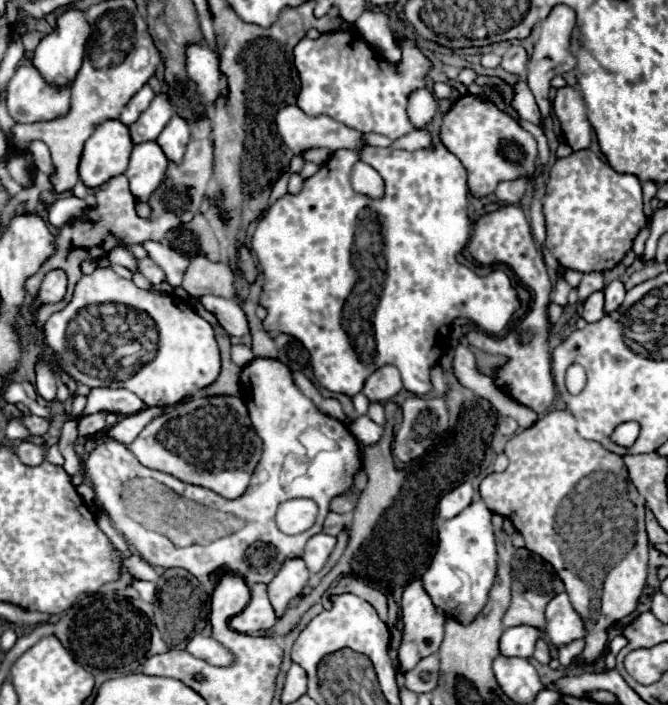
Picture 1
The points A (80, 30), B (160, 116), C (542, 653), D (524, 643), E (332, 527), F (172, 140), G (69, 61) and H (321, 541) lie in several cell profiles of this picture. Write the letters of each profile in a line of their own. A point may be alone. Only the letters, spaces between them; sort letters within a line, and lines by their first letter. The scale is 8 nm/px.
A G
B
C
D
E
F
H

